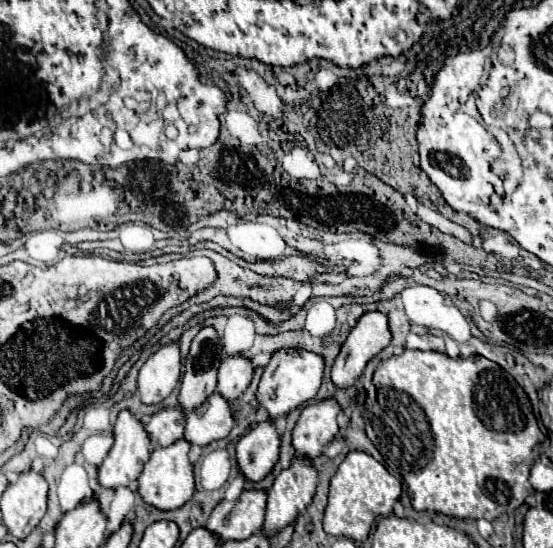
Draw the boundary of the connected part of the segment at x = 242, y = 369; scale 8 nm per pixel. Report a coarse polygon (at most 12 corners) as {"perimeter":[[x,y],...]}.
{"perimeter":[[224,358],[216,392],[232,404],[252,380],[250,360]]}

